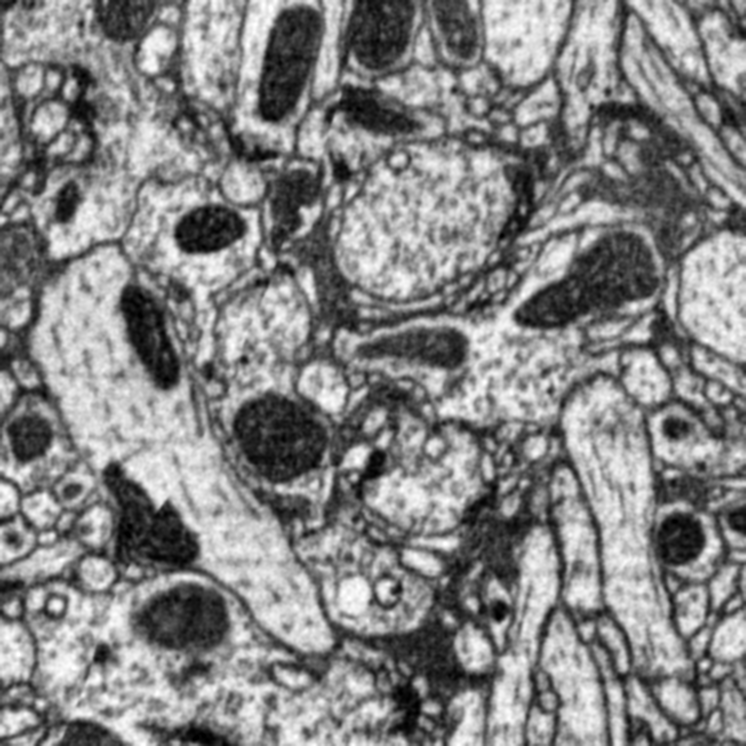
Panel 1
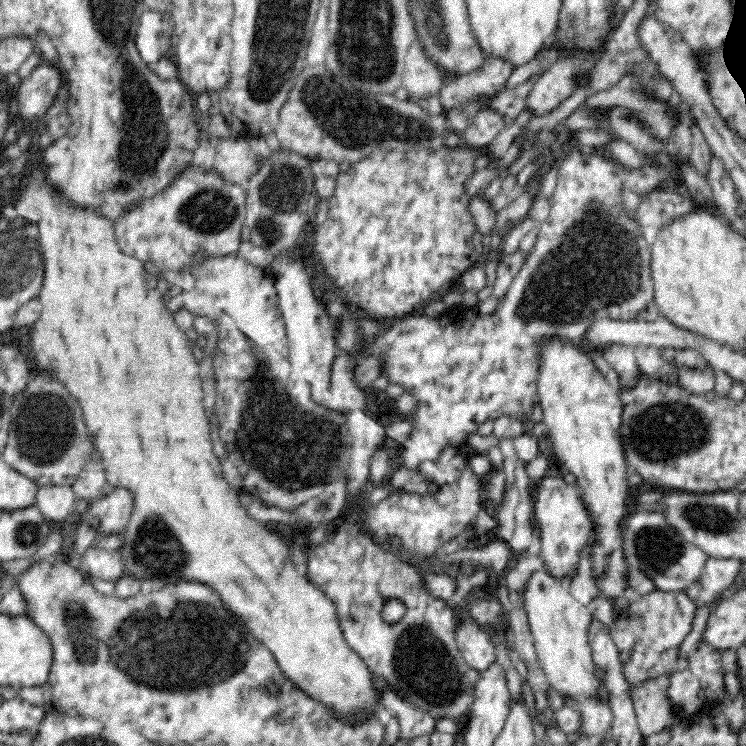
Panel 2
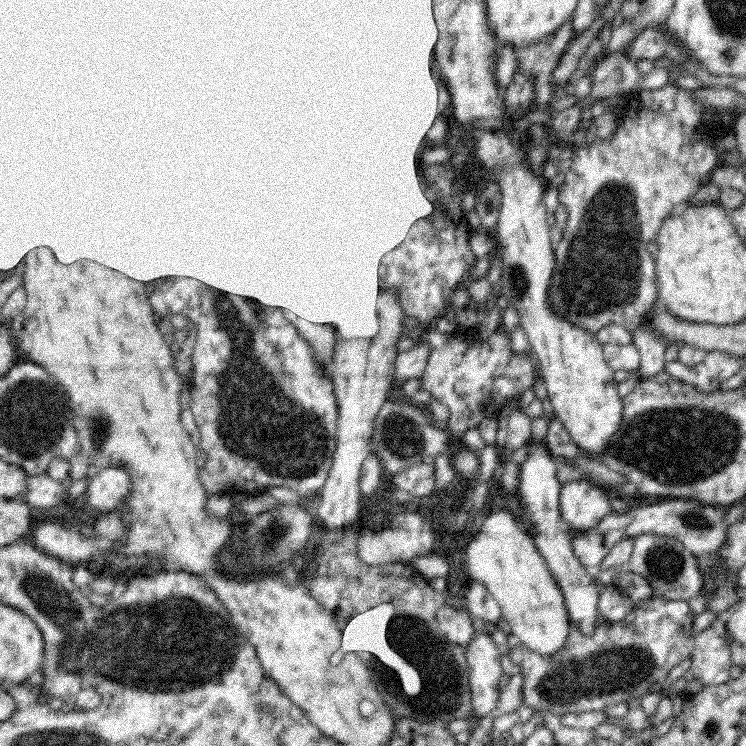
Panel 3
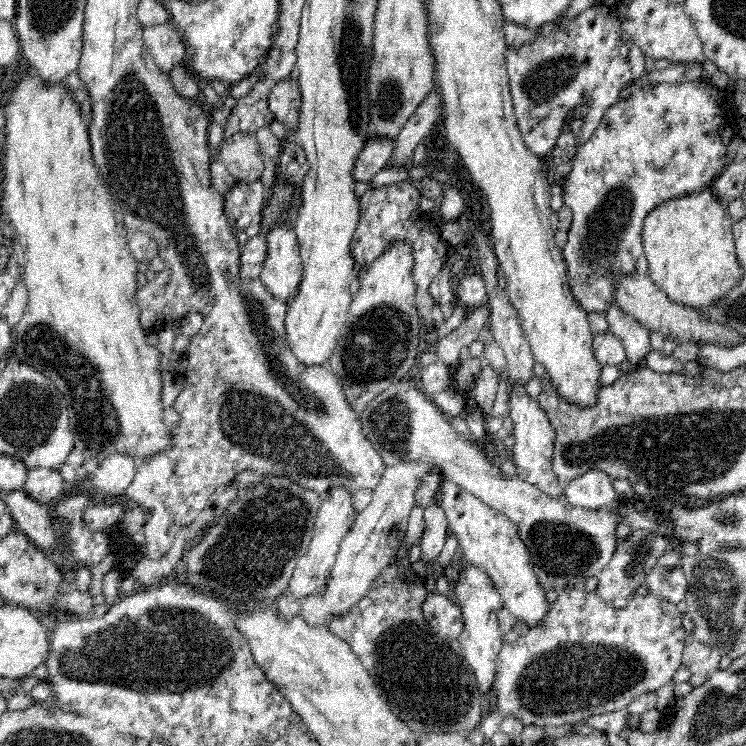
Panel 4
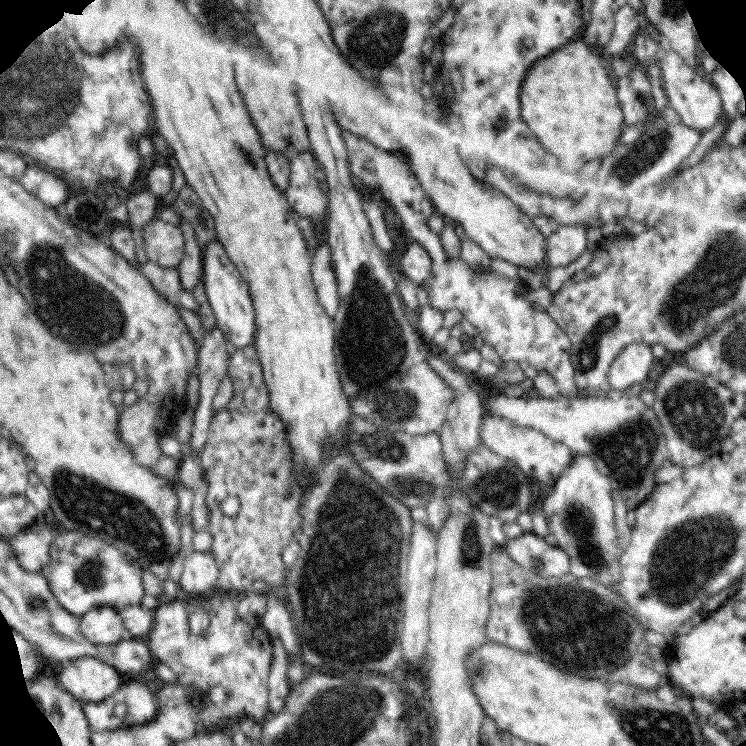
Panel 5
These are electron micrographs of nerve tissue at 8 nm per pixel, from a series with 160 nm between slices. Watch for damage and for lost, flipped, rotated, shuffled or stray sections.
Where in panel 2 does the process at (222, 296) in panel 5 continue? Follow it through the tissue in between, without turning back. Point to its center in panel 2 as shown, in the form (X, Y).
(311, 331)

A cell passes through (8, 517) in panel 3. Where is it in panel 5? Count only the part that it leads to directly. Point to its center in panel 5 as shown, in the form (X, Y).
(89, 680)

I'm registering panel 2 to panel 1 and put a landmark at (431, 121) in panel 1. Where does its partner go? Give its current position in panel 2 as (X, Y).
(415, 123)

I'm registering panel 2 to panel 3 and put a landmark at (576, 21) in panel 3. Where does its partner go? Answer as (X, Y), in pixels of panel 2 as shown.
(564, 13)

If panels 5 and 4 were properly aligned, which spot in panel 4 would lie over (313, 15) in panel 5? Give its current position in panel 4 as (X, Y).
(494, 35)

